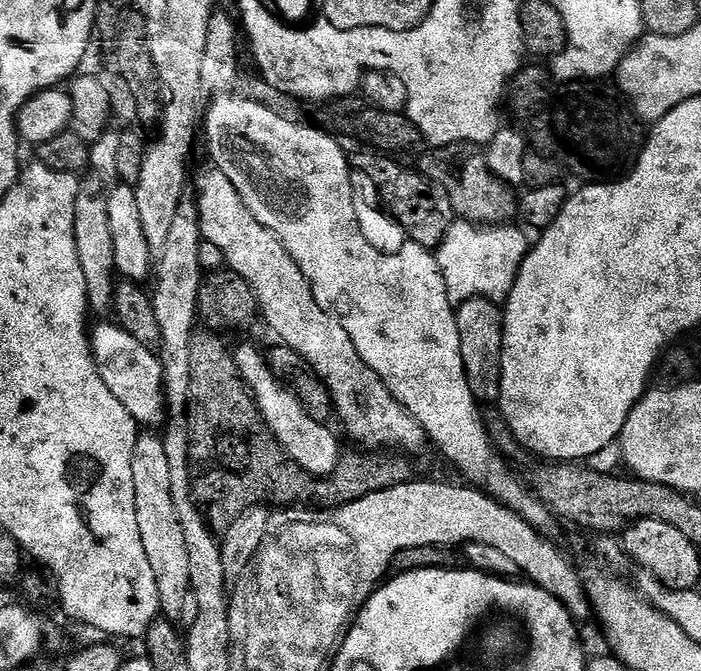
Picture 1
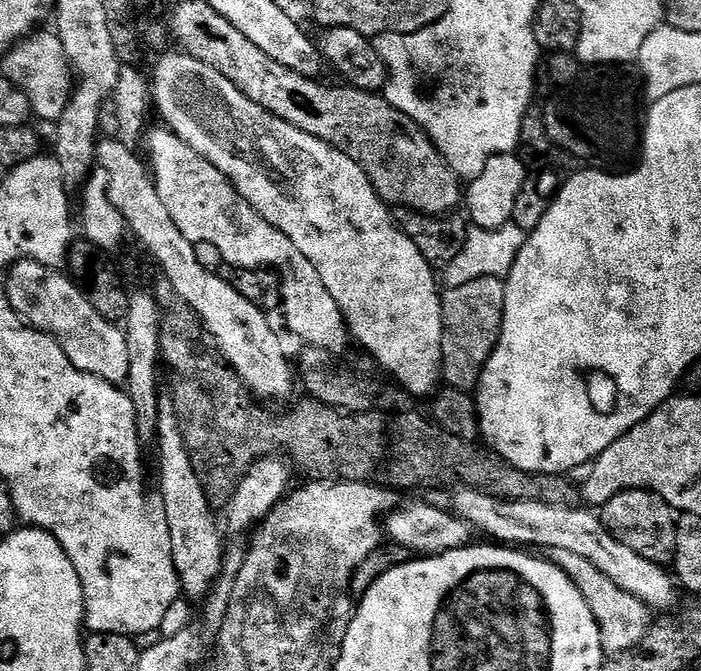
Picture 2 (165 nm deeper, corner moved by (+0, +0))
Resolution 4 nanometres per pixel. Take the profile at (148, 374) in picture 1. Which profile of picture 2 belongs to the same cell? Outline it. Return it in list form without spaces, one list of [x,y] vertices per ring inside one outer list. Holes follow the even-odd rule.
[[[23,259],[12,265],[6,277],[10,306],[28,327],[55,338],[77,370],[117,386],[123,385],[130,370],[130,354],[126,354],[123,331],[113,321],[102,318],[102,314],[90,306],[81,285],[62,273],[33,260]]]

